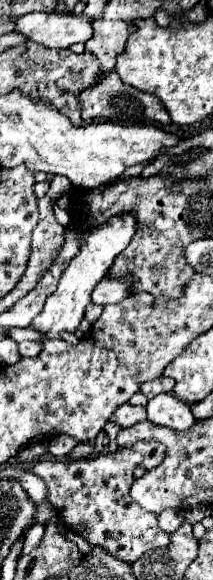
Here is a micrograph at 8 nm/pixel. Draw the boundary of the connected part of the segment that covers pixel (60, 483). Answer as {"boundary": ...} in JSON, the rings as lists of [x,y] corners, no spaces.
{"boundary":[[[136,442],[134,446],[128,448],[120,448],[116,452],[110,454],[100,454],[96,458],[84,458],[84,460],[70,460],[70,462],[62,462],[62,460],[40,460],[32,466],[32,472],[38,474],[46,486],[48,486],[48,502],[52,504],[52,508],[56,510],[56,514],[62,518],[64,526],[76,534],[80,534],[82,538],[86,538],[92,546],[98,546],[102,550],[106,550],[108,554],[112,554],[114,558],[122,560],[122,562],[136,562],[142,554],[156,550],[156,548],[164,548],[168,546],[168,538],[170,534],[164,532],[158,524],[158,516],[152,512],[142,510],[136,502],[132,502],[130,498],[130,486],[134,482],[132,470],[142,464],[146,466],[146,470],[154,468],[154,460],[162,460],[164,458],[164,446],[156,444],[156,442]]]}

